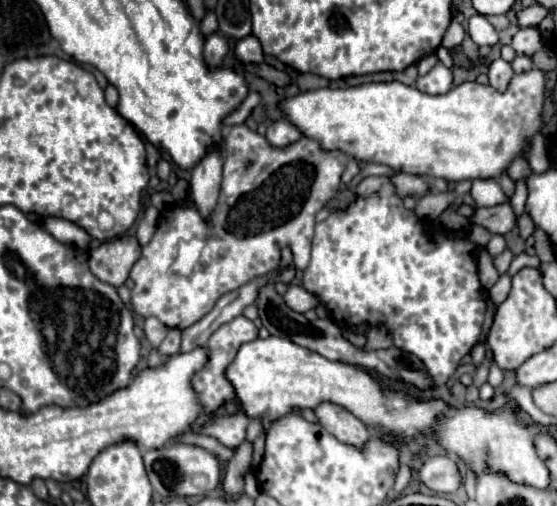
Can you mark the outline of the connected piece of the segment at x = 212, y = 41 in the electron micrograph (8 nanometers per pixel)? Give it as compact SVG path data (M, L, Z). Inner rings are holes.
M213 32L213 34L207 36L207 40L205 40L205 60L207 60L209 66L219 66L227 52L229 52L227 36L223 36L219 32Z

